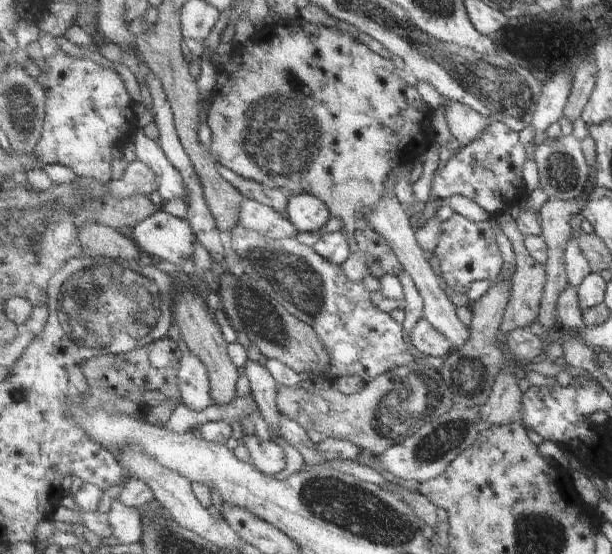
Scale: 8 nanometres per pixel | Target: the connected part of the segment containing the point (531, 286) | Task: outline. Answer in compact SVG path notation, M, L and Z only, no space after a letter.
M508 213L500 214L496 218L496 221L513 246L516 255L515 272L511 278L512 295L510 297L510 303L508 303L508 307L506 307L505 316L500 329L500 331L504 333L504 337L508 337L514 329L530 327L534 321L537 321L538 316L540 315L540 308L542 307L542 299L544 299L548 273L546 273L546 267L544 267L542 263L538 263L538 261L530 255L530 252L525 245L525 235L520 231L517 219L514 219L514 216Z

